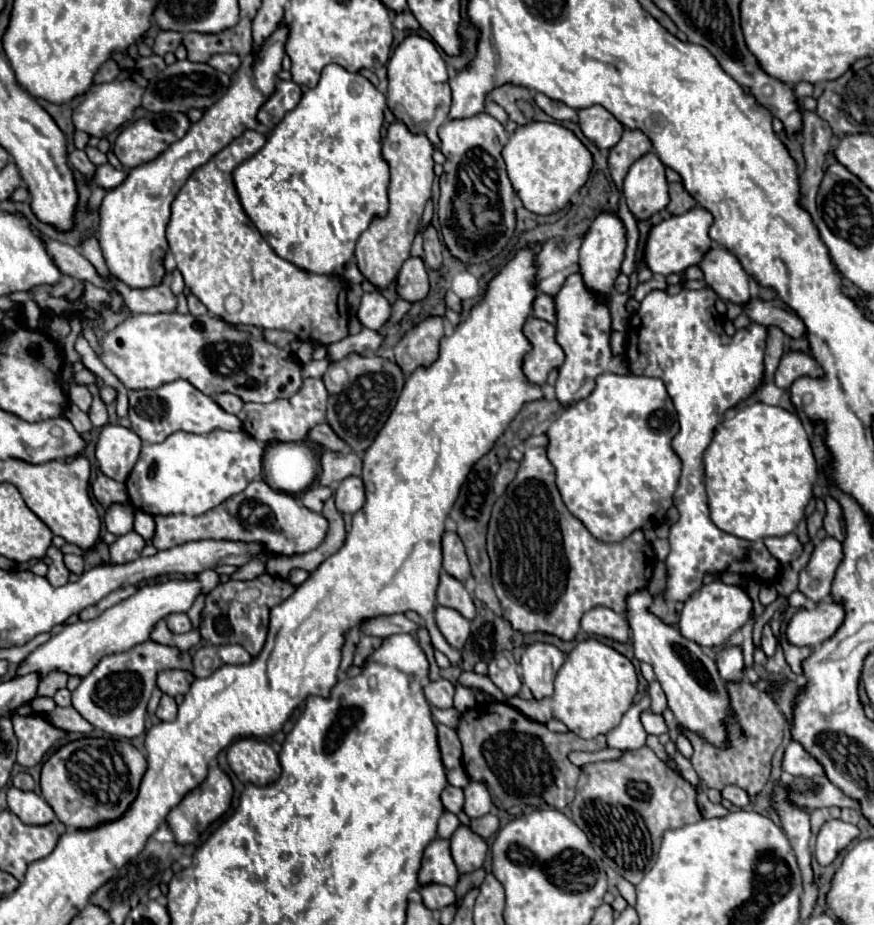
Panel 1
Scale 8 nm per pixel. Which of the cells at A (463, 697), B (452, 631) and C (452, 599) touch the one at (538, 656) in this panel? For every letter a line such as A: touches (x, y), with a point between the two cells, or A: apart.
A: apart
B: apart
C: apart

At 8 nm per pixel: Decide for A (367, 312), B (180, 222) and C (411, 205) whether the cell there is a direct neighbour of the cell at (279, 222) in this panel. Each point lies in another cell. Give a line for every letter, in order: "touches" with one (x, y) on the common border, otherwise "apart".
A: apart
B: touches (258, 229)
C: touches (387, 199)

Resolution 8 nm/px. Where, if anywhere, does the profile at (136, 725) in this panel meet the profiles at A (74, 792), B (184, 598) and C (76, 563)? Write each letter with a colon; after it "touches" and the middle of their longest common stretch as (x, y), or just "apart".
A: touches (120, 738)
B: touches (114, 653)
C: apart

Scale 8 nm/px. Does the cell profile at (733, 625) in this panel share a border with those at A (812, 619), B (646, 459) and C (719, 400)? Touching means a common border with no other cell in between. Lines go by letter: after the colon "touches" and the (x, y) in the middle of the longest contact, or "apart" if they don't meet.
A: apart
B: apart
C: touches (693, 592)

